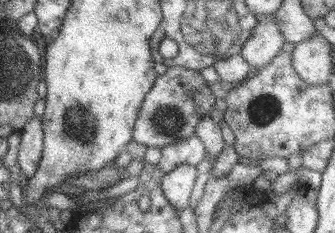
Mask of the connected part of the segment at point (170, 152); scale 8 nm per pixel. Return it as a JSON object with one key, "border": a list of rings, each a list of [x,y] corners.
{"border":[[[193,134],[175,143],[171,142],[161,148],[159,171],[170,172],[179,164],[199,165],[206,156],[206,149],[201,140]]]}

